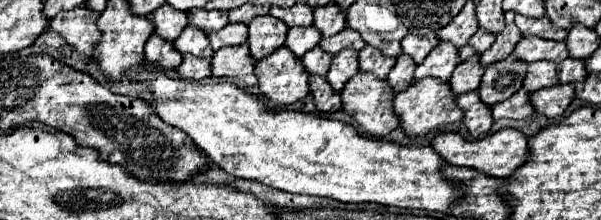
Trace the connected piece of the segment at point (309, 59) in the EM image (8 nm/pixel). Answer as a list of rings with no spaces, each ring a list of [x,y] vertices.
[[[314,47],[310,49],[304,57],[302,57],[302,65],[304,69],[310,73],[310,75],[320,75],[320,77],[326,77],[328,69],[330,69],[330,61],[332,61],[332,55],[322,51],[320,47]]]

